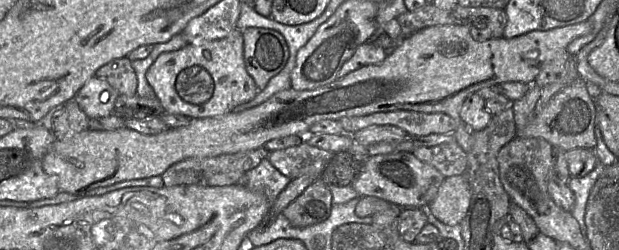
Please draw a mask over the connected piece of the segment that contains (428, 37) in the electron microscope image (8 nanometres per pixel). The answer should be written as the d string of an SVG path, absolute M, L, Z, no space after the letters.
M586 20L547 31L531 31L510 39L491 38L484 42L477 42L471 37L468 25L449 24L429 27L411 36L404 36L401 44L378 65L364 66L317 89L289 88L280 91L265 102L238 113L229 112L218 117L195 119L187 126L169 129L155 135L145 135L132 129L121 128L114 131L85 130L68 139L55 140L43 158L43 169L48 175L58 176L59 192L81 196L94 189L119 182L161 176L173 164L189 158L209 158L250 151L264 147L268 141L275 138L306 135L313 124L322 120L339 121L343 117L365 116L395 110L445 113L451 116L458 123L454 132L456 141L468 153L472 148L473 131L460 118L460 109L466 98L482 88L504 82L533 84L549 56L555 51L566 49L573 40L589 34L591 30L591 22Z

